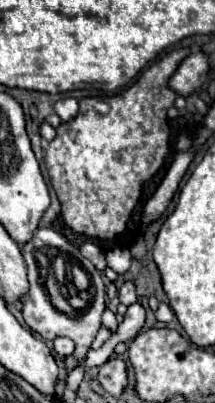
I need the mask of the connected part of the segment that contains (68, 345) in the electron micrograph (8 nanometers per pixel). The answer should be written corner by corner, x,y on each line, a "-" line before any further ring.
56,338
54,340
54,350
58,356
70,356
74,352
74,342
70,338

